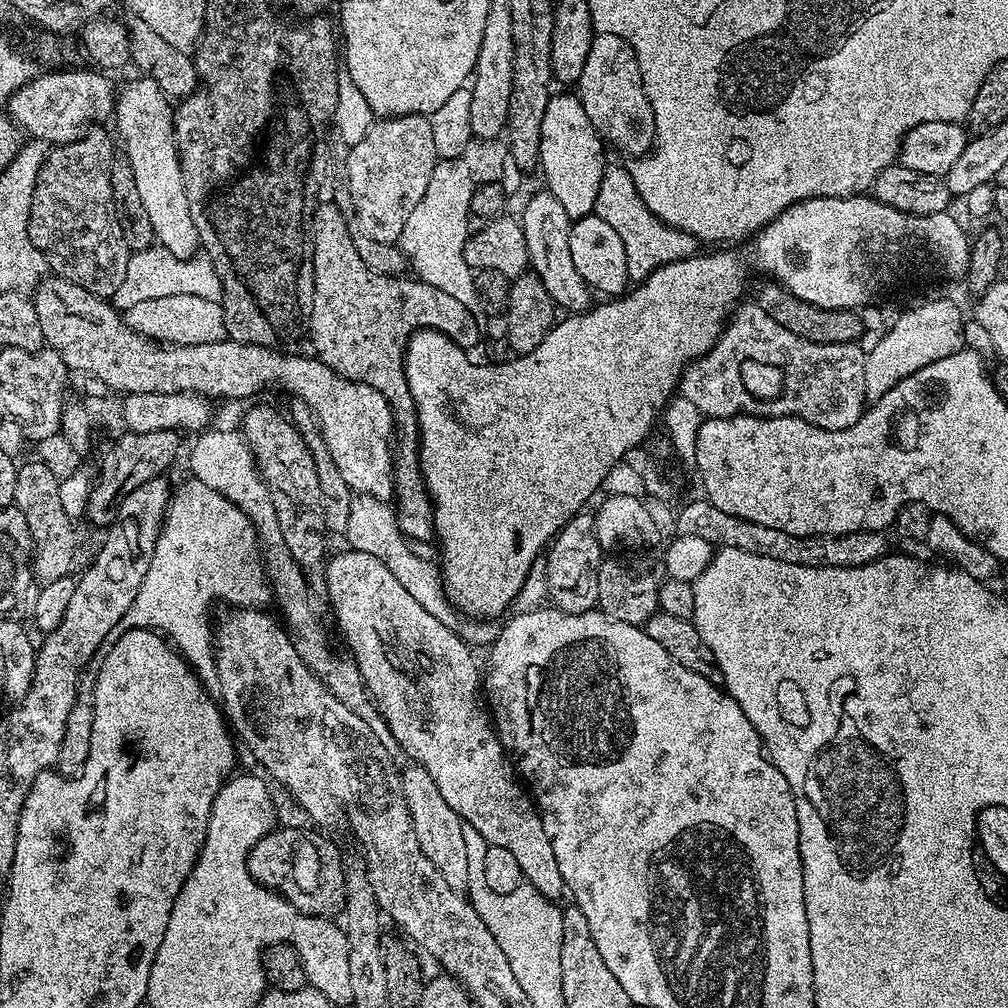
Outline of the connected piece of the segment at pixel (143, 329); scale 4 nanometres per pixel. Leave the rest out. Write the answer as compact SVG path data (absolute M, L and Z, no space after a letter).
M170 294L170 298L150 298L150 302L138 302L126 309L122 319L132 331L150 340L159 340L161 344L209 344L228 335L223 303L198 298L194 294Z

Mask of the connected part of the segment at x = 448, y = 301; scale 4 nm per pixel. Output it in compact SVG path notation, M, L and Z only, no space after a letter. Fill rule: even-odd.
M335 203L321 204L312 215L314 302L312 314L306 321L306 332L312 335L311 351L316 359L346 379L368 384L372 388L375 384L400 384L400 388L404 388L408 385L403 366L404 352L413 332L432 328L446 334L465 350L472 350L476 343L476 347L481 343L477 313L466 310L462 302L438 290L438 286L430 286L419 278L406 280L399 275L384 276L368 269L358 256L356 242L350 232L348 236L348 224L343 214L336 207Z

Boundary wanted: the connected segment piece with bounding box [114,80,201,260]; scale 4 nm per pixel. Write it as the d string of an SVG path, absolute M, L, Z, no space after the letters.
M132 80L124 89L119 89L114 105L114 121L124 139L124 152L132 167L129 169L138 190L138 198L142 198L142 206L146 206L146 214L150 214L153 237L159 247L170 250L170 254L180 260L186 260L189 256L197 255L201 243L198 230L191 220L189 191L183 184L173 115L173 105L168 105L156 80Z

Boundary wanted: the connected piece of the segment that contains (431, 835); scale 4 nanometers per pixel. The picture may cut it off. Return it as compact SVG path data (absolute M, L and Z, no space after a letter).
M408 766L400 772L400 785L402 794L406 798L406 806L410 814L410 822L414 826L414 834L418 838L418 846L422 846L422 854L434 862L434 870L446 878L446 883L455 892L467 893L467 860L465 839L462 838L464 821L450 805L446 798L438 794L438 786L434 786L434 778L426 774L426 770L419 766Z

